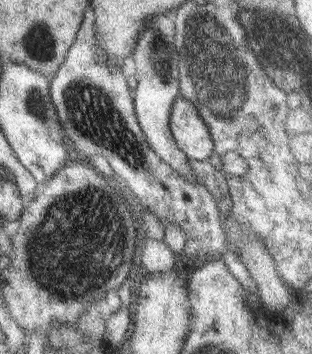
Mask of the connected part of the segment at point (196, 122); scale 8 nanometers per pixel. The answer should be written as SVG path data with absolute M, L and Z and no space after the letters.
M181 96L176 98L171 107L169 126L178 147L189 159L206 162L212 155L214 142L208 126L190 100Z

